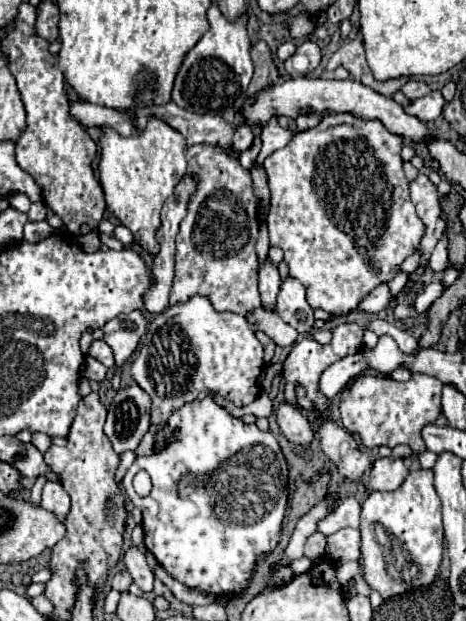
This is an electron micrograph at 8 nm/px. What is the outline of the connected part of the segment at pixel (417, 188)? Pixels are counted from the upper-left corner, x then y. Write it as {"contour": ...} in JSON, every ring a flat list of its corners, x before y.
{"contour":[[420,173,418,179,410,185,410,197,416,205,418,215,422,217,426,225,426,233,418,245,418,251,424,253,422,265,426,265,434,245,438,243,442,231,444,231,444,221,440,219,440,195,436,191,436,185,428,179,426,173]]}

